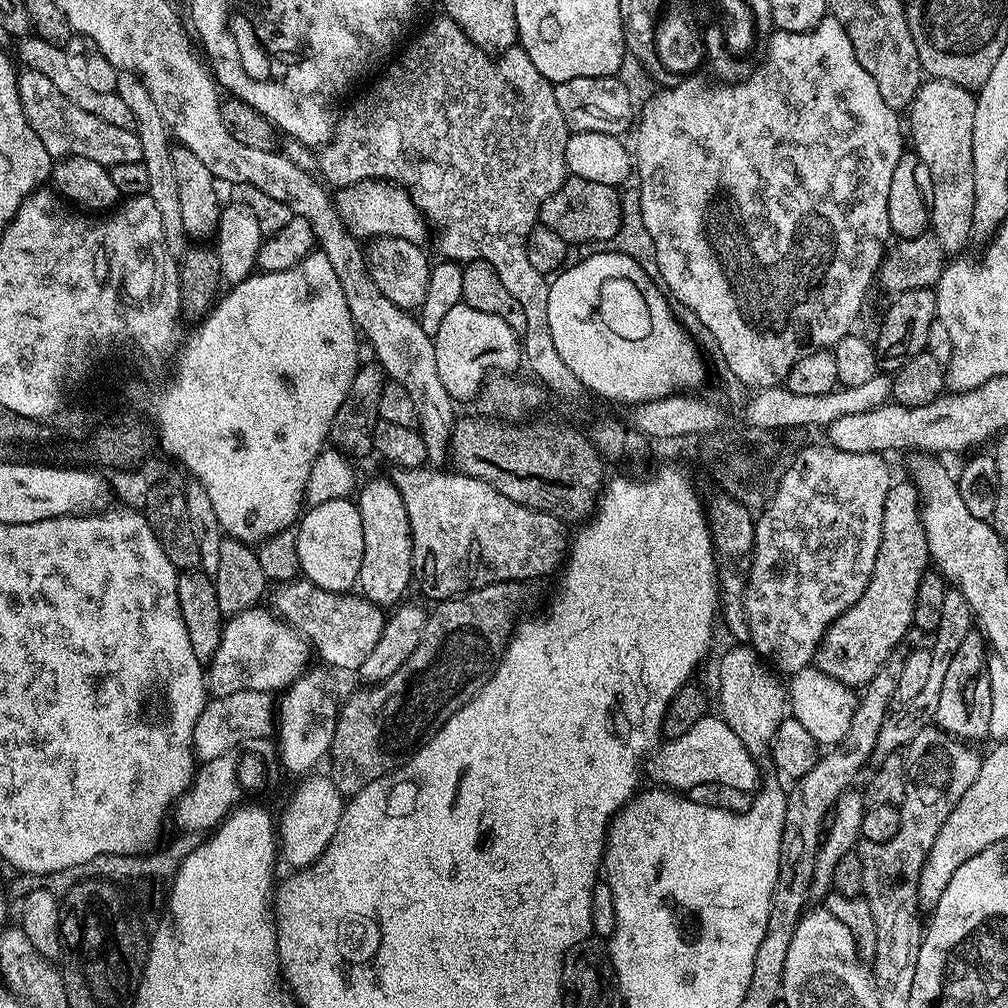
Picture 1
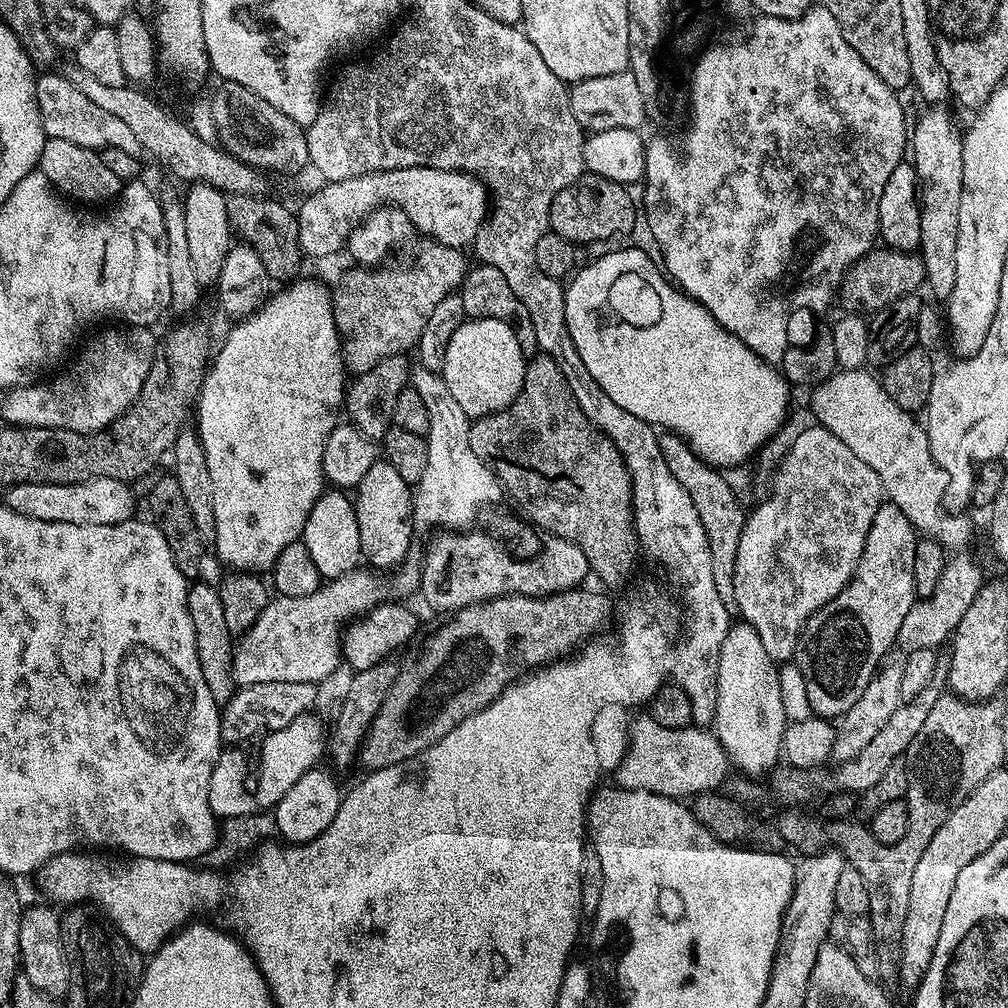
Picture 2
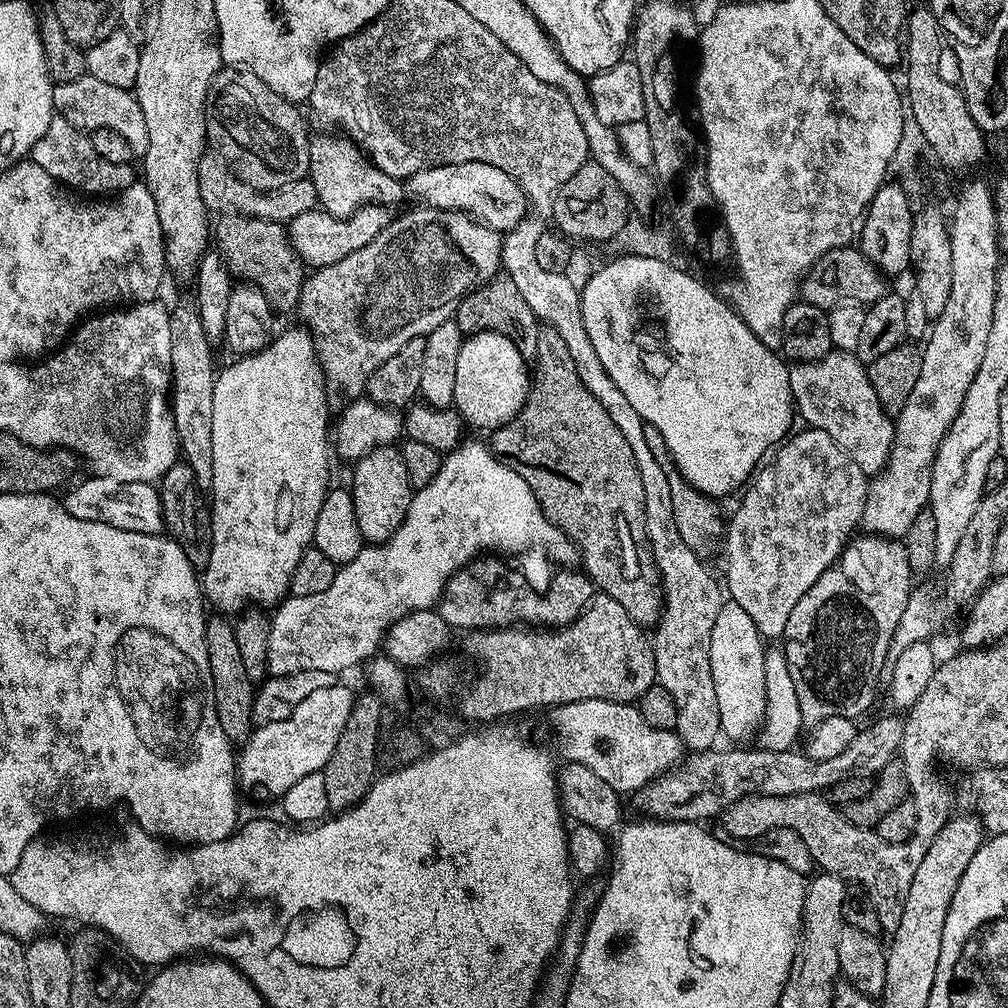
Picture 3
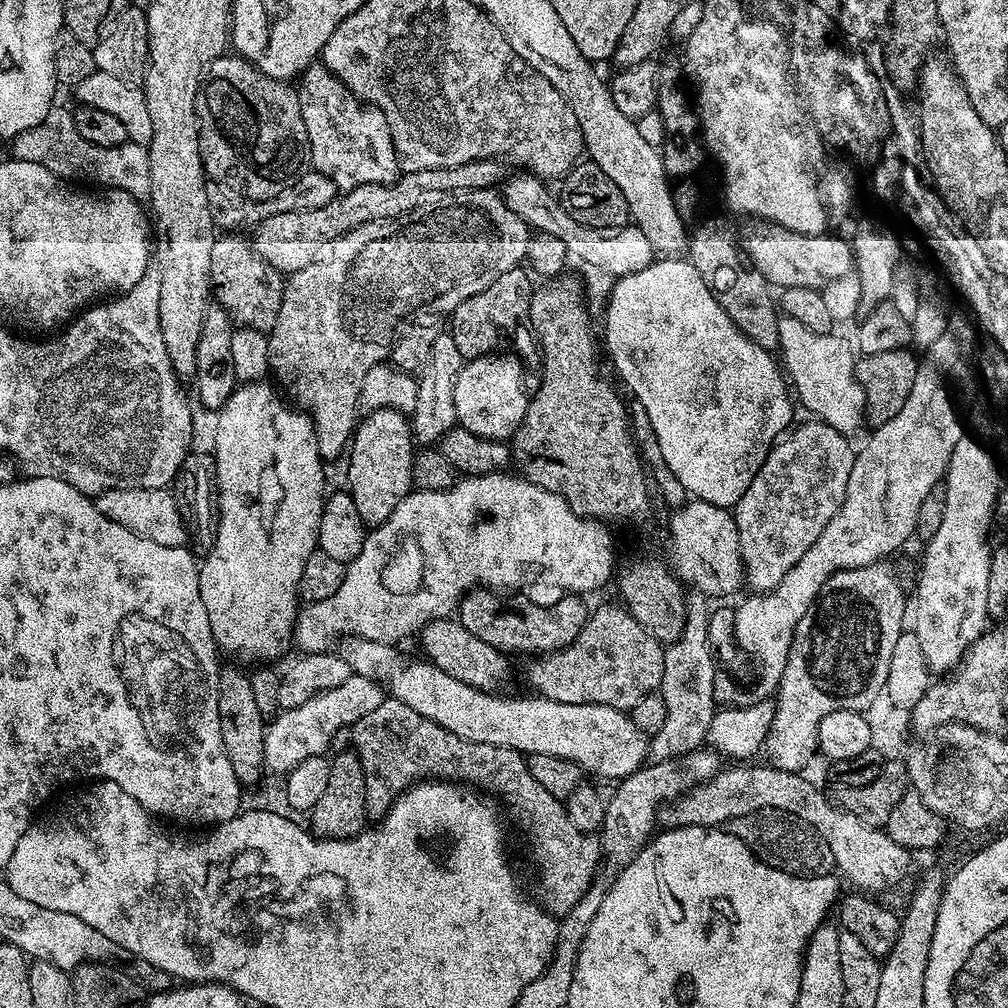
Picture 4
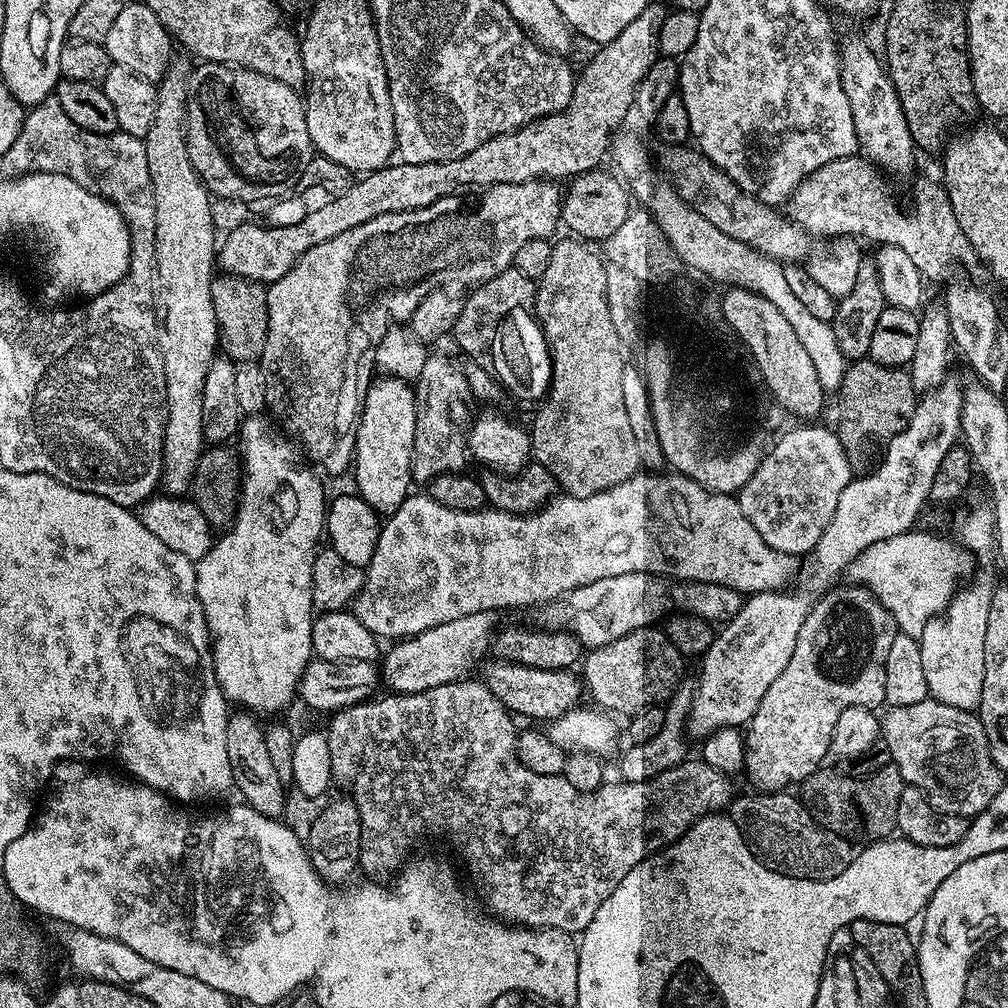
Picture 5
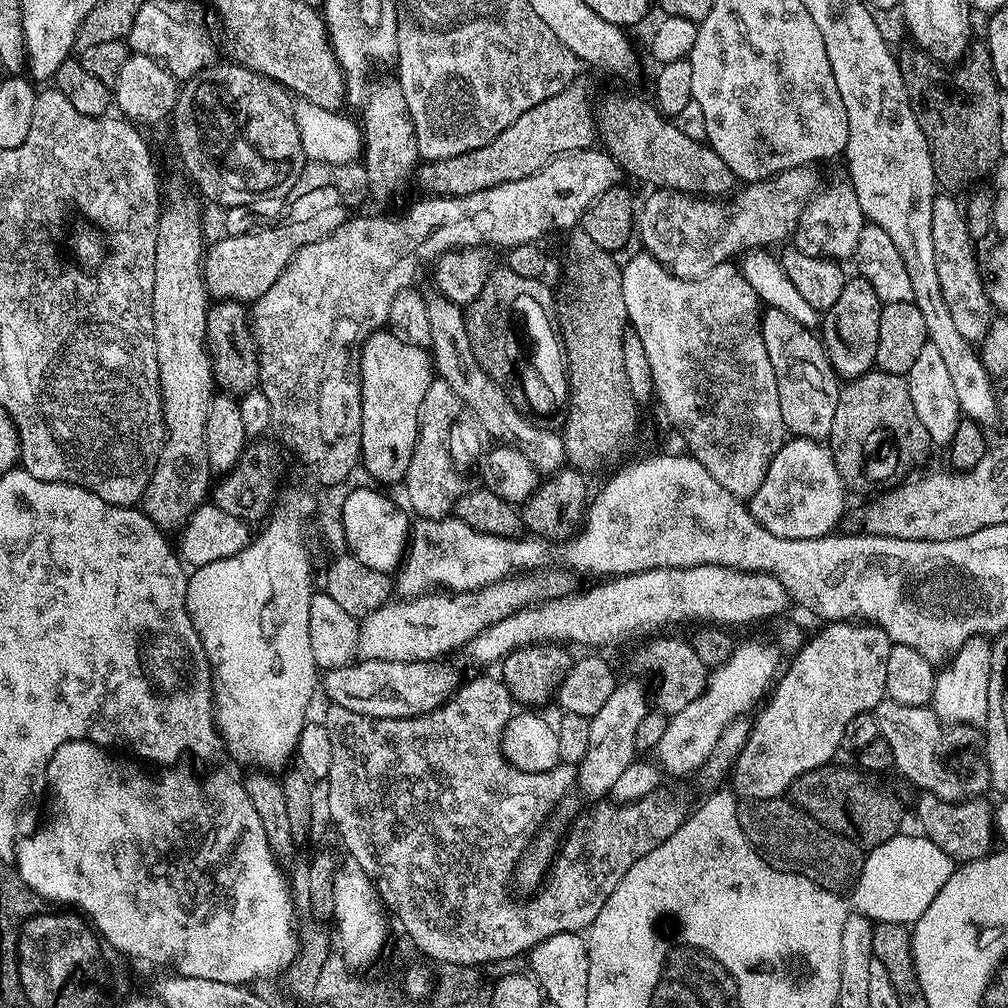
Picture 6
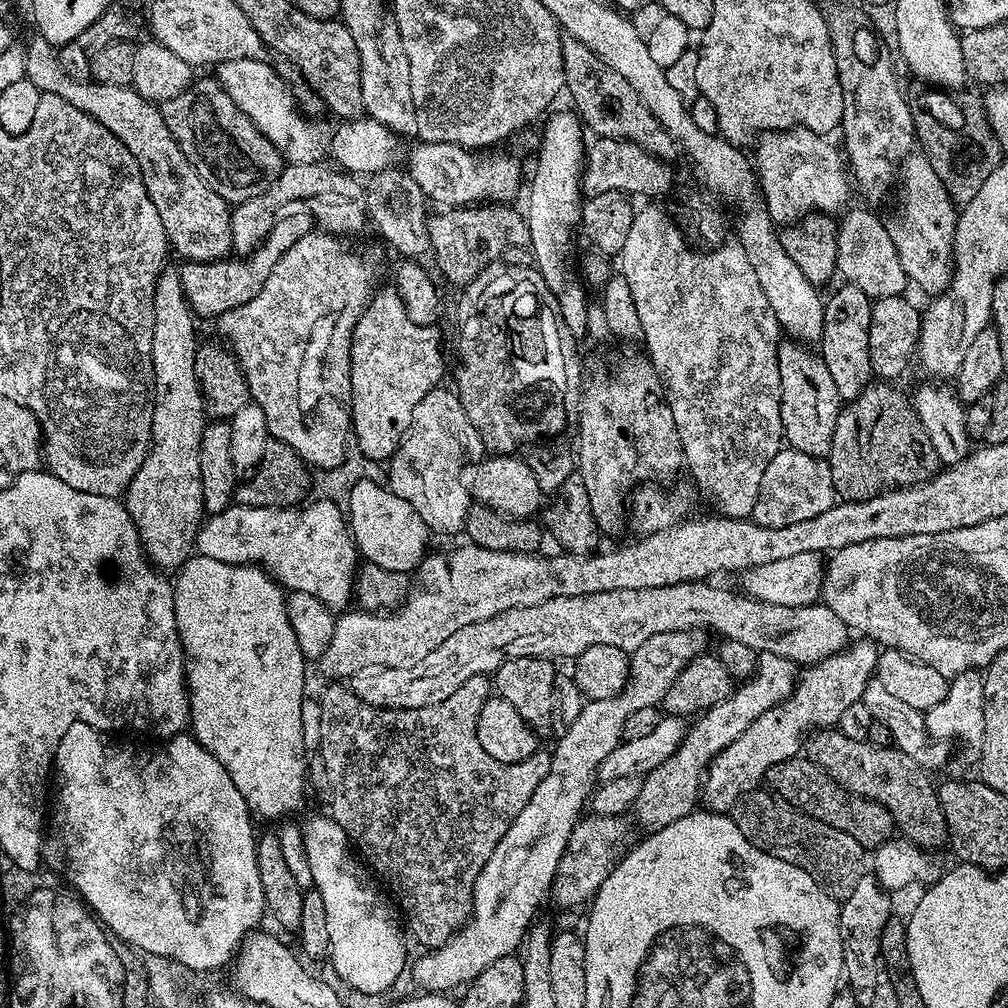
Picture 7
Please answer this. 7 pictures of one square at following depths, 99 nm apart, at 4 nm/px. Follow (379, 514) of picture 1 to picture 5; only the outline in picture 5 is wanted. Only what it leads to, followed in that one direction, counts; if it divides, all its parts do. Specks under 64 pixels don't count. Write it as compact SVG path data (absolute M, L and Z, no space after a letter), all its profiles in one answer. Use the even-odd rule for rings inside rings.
M385 375L368 385L356 435L355 491L377 514L391 514L402 506L413 487L412 451L416 429L416 393L407 380Z

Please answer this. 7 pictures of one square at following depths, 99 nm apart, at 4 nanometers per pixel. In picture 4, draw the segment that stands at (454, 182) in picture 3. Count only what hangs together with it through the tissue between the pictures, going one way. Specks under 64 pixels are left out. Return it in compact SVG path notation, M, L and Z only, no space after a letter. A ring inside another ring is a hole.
M535 174L520 175L524 176L509 175L503 181L502 195L506 206L510 206L510 210L514 210L514 214L518 214L518 218L525 220L529 229L554 234L554 238L559 238L565 244L569 257L573 261L581 260L582 263L589 264L590 267L612 276L611 278L634 274L652 263L654 253L650 241L647 240L646 234L642 234L642 230L638 230L634 226L611 230L586 226L575 220L553 193L553 197L548 193L548 188L544 185L547 183L541 177Z

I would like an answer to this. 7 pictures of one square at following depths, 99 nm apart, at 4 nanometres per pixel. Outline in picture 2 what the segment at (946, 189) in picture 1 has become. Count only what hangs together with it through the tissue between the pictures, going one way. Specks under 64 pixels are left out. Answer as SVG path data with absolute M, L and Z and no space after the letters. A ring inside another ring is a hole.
M932 106L917 118L910 128L910 163L916 170L918 195L920 197L920 218L922 220L918 255L924 263L924 284L940 302L947 301L954 290L957 268L954 266L954 245L958 243L958 198L962 196L962 132L952 121L944 106Z

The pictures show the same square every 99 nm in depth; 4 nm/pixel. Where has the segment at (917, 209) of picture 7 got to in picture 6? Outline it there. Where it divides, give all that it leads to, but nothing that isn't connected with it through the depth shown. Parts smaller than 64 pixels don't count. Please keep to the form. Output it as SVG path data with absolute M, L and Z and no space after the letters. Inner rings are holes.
M940 194L932 201L932 238L934 240L934 266L938 272L938 286L942 288L942 298L946 300L946 310L950 310L950 318L954 318L954 326L958 334L969 343L976 344L983 340L988 327L994 319L994 309L988 293L984 290L984 278L978 267L978 256L972 253L973 233L968 230L965 213L951 200L951 195Z

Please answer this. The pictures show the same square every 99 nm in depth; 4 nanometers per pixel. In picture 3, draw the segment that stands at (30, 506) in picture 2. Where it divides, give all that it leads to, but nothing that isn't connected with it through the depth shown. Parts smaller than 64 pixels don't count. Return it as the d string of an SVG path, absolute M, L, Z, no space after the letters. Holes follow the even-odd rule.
M89 475L87 479L81 484L73 483L67 489L69 492L62 496L64 509L74 514L74 518L102 522L106 526L118 526L118 530L134 530L138 534L159 536L165 531L155 483L118 482L118 478L94 475Z

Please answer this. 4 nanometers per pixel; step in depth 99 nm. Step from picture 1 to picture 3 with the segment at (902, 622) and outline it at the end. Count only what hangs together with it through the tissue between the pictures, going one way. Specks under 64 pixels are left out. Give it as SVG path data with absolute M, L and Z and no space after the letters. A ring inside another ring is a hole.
M860 534L849 539L845 543L837 561L832 567L827 568L823 574L808 587L808 592L790 610L790 618L786 618L786 630L783 635L784 654L786 662L789 664L790 675L794 680L794 687L797 690L798 702L801 703L801 718L805 725L811 726L822 722L822 718L827 716L850 716L860 718L860 715L872 704L872 695L876 692L876 679L880 676L880 671L885 671L888 660L888 647L894 638L894 630L898 626L898 618L902 618L902 610L906 610L906 602L910 598L914 587L914 573L907 562L904 541L900 538L890 536L877 536L875 534Z

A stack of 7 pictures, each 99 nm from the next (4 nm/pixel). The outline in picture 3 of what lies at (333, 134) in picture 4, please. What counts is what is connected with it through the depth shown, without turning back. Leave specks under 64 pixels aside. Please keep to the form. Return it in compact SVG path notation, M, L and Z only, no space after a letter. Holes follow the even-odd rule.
M347 135L320 136L312 140L310 146L310 166L308 176L313 182L319 207L331 216L351 216L364 204L393 206L405 199L406 188L397 177L378 170L378 166L368 159Z

